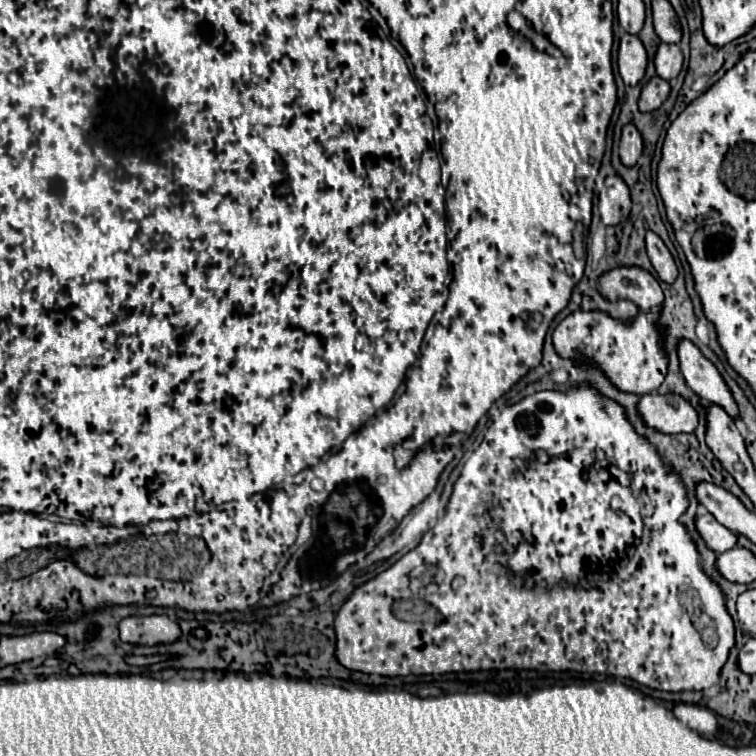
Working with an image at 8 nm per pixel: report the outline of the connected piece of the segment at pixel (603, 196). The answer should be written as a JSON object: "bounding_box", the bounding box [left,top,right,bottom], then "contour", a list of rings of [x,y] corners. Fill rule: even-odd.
{"bounding_box":[600,176,630,226],"contour":[[[608,176],[600,192],[600,220],[606,226],[616,226],[630,214],[630,192],[620,176]]]}

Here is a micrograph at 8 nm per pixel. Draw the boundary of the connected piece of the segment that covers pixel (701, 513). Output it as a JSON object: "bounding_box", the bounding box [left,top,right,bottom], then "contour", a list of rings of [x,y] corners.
{"bounding_box":[696,508,736,552],"contour":[[[698,508],[698,514],[696,514],[696,530],[698,534],[702,536],[702,540],[706,542],[706,546],[714,552],[726,552],[730,548],[736,546],[736,534],[730,532],[728,528],[724,528],[722,524],[716,522],[716,518],[706,512],[704,508]]]}

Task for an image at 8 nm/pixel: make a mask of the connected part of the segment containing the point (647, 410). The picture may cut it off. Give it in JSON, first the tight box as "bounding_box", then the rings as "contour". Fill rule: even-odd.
{"bounding_box":[638,394,698,434],"contour":[[[646,394],[638,400],[638,416],[646,426],[662,434],[694,432],[698,426],[698,414],[678,394]]]}

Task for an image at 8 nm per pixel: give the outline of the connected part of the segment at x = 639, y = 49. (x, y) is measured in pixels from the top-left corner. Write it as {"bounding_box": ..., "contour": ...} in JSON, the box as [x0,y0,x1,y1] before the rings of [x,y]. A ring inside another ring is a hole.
{"bounding_box":[618,34,648,86],"contour":[[[624,34],[618,48],[618,70],[626,86],[636,86],[646,72],[648,56],[638,36]]]}

